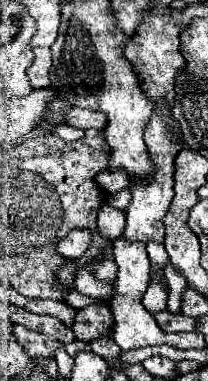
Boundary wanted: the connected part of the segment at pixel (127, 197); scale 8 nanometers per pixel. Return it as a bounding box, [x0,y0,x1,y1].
[107,188,131,210]

